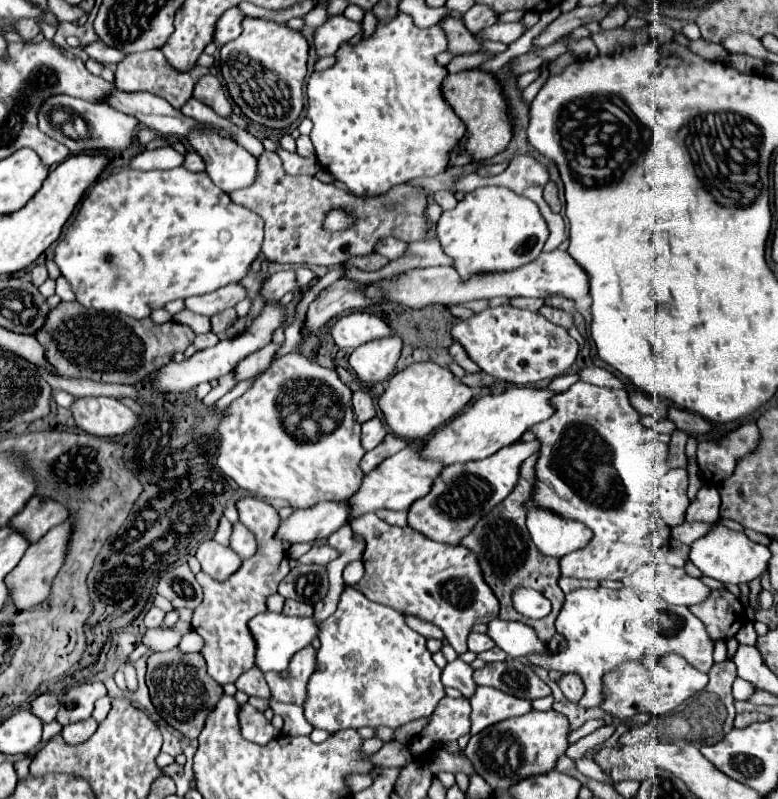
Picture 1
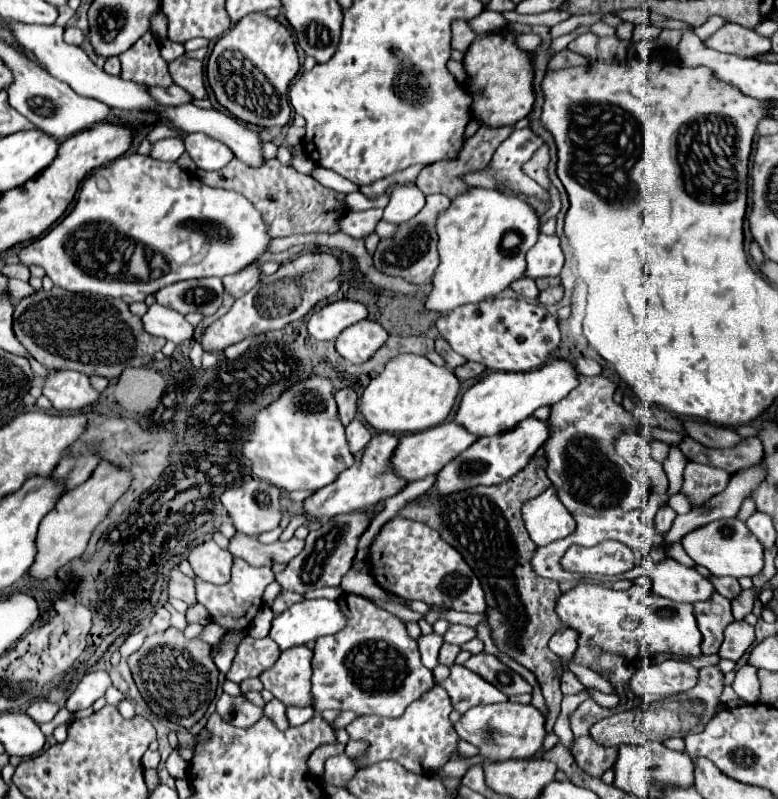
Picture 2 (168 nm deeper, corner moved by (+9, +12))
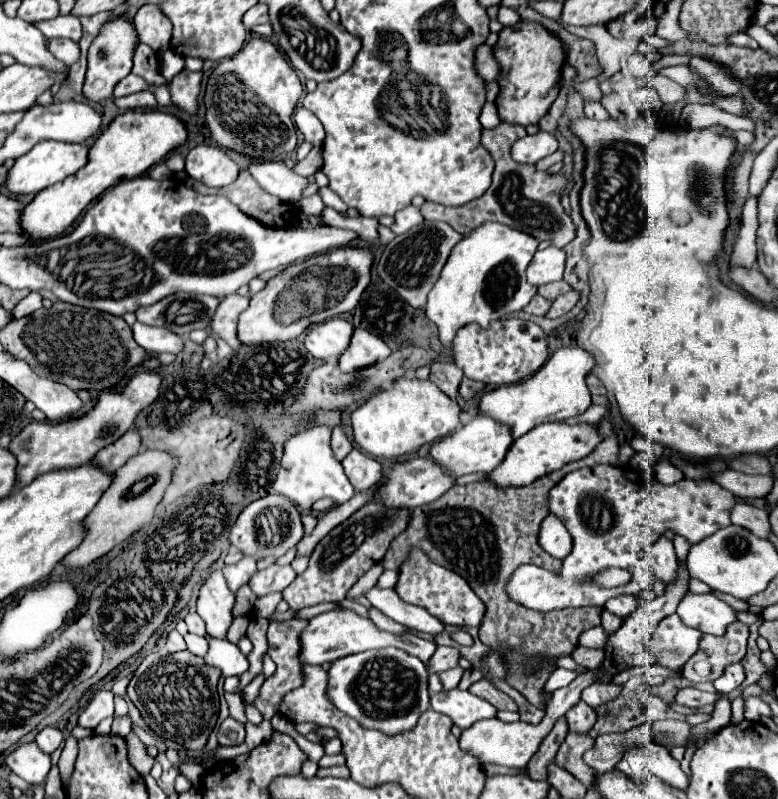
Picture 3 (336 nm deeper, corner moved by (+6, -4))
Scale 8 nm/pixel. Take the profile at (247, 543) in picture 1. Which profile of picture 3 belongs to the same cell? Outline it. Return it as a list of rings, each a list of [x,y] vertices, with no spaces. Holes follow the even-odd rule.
[[[291,564],[287,566],[269,566],[261,572],[257,572],[251,578],[251,590],[255,592],[255,596],[265,596],[271,592],[283,592],[293,580],[295,580],[295,570],[291,568]]]

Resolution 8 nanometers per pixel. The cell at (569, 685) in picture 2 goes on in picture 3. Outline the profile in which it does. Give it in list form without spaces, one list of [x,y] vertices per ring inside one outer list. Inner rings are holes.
[[[577,702],[565,714],[565,718],[567,718],[567,724],[569,724],[569,732],[579,732],[579,734],[587,734],[597,720],[595,712],[591,712],[591,706],[587,706],[585,702]]]

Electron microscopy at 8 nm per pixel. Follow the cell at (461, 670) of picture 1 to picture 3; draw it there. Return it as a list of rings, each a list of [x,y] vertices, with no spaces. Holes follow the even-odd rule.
[[[337,608],[337,610],[329,610],[325,614],[319,614],[313,620],[309,620],[309,626],[301,634],[299,658],[305,664],[325,664],[325,662],[335,662],[349,654],[365,652],[371,648],[383,648],[383,646],[399,646],[405,652],[417,656],[425,664],[431,658],[431,652],[435,652],[435,648],[437,648],[431,640],[425,640],[421,636],[387,636],[387,632],[381,632],[369,618],[363,618],[357,612],[347,610],[347,608]]]

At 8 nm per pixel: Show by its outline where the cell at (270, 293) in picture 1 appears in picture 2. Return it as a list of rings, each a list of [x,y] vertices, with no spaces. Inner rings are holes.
[[[252,262],[250,266],[246,266],[244,270],[232,274],[232,276],[224,276],[224,288],[226,292],[230,292],[232,296],[244,296],[246,292],[250,292],[258,282],[260,282],[260,262]]]

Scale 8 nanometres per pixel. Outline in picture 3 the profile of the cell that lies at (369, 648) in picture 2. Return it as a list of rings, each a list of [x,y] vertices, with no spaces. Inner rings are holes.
[[[381,648],[381,650],[367,650],[361,654],[351,654],[345,656],[343,660],[335,660],[335,664],[331,664],[329,670],[329,686],[327,686],[327,694],[329,700],[347,716],[355,718],[359,724],[363,724],[365,728],[379,728],[381,732],[387,734],[395,734],[395,732],[403,732],[403,730],[411,730],[415,728],[413,724],[417,722],[417,718],[429,710],[429,690],[427,690],[427,668],[423,666],[423,662],[411,654],[407,654],[401,648]]]

